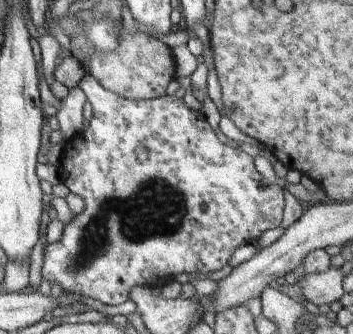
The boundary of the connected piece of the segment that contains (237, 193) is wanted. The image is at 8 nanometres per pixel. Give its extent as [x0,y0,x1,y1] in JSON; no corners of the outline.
[42,74,285,305]

